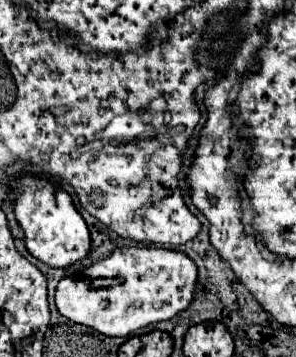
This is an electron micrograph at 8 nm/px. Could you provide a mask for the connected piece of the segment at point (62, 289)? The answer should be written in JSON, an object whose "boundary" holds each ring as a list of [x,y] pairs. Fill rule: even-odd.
{"boundary":[[[121,247],[109,257],[95,261],[81,271],[81,277],[65,275],[57,283],[57,311],[73,323],[87,325],[107,337],[127,337],[129,333],[157,321],[165,321],[185,311],[197,285],[195,263],[179,251],[159,247]],[[105,277],[123,277],[120,285],[93,289],[89,281]]]}

